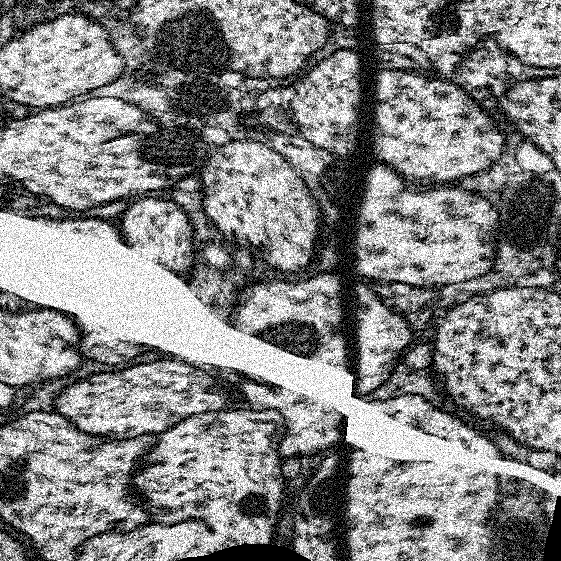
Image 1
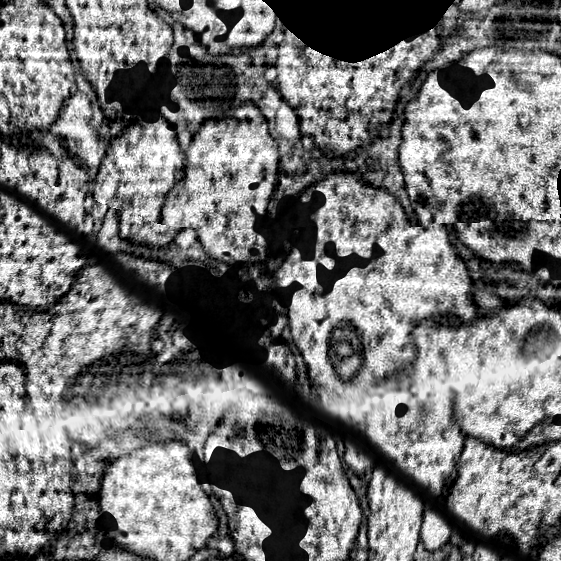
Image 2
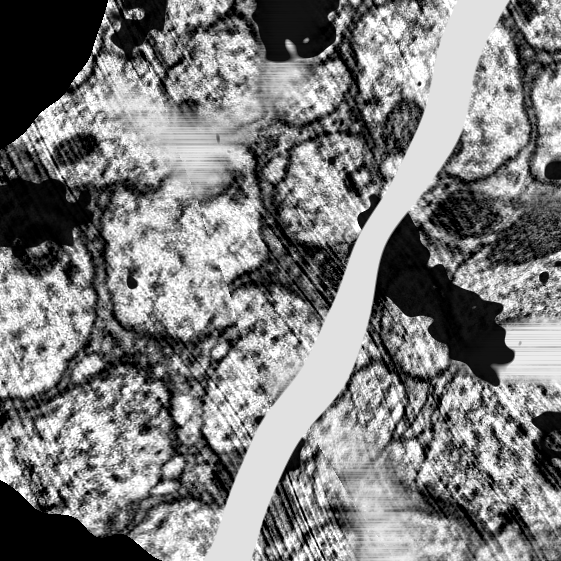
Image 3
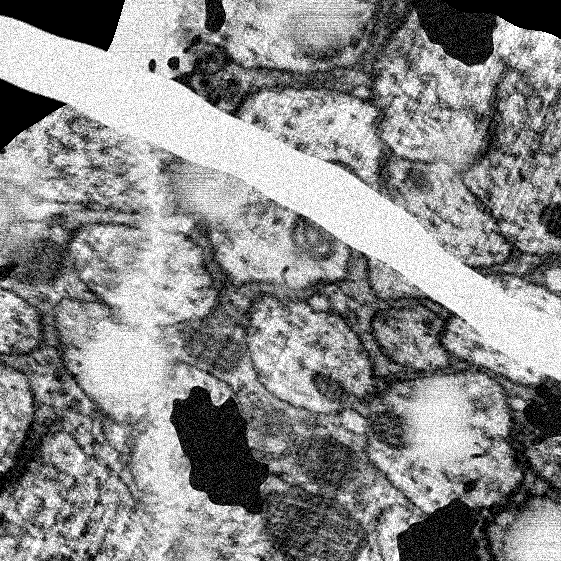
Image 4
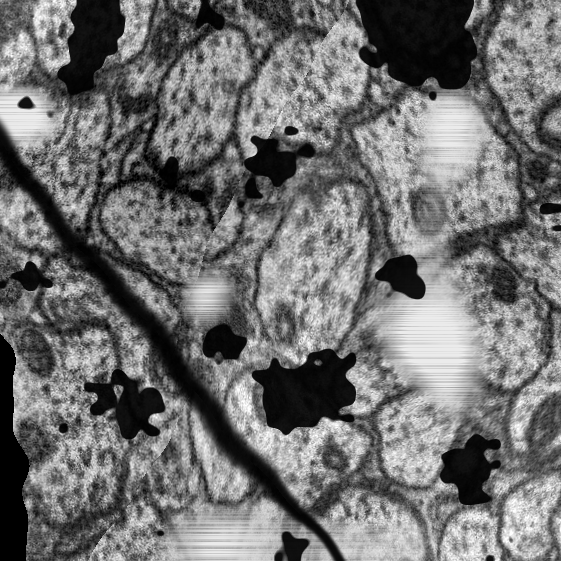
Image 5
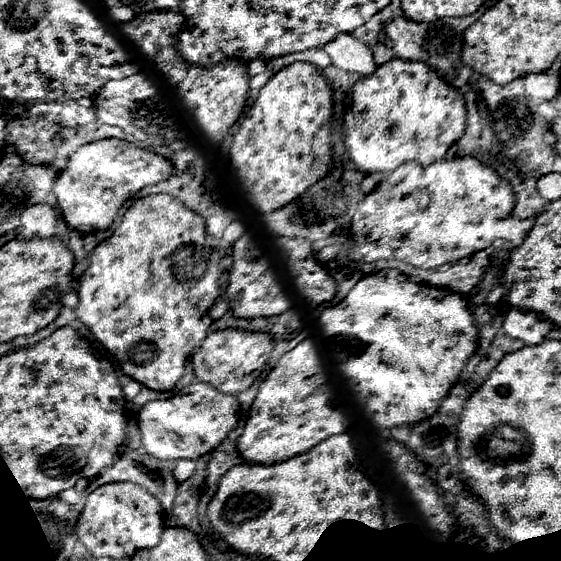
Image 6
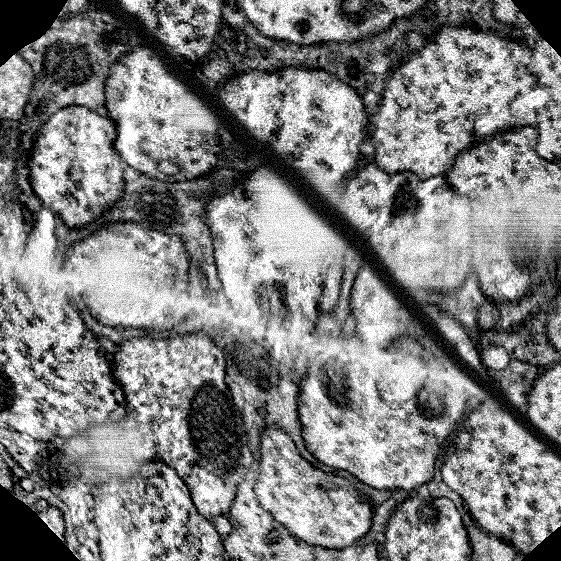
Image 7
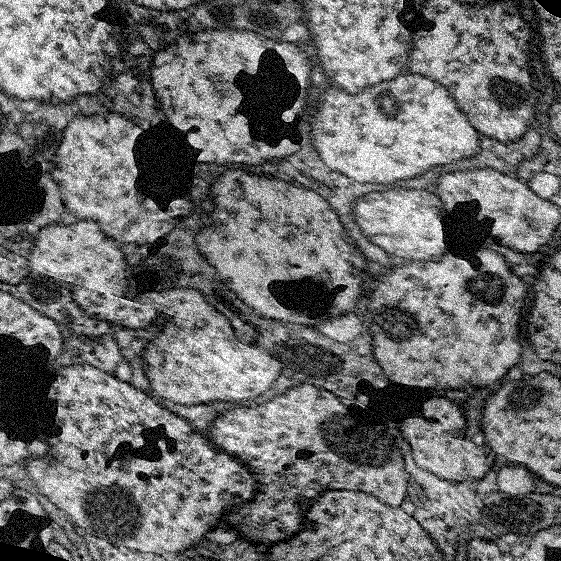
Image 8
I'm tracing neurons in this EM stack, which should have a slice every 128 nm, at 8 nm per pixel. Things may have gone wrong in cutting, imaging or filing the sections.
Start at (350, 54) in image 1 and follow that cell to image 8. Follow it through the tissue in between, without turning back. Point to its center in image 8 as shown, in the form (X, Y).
(215, 353)

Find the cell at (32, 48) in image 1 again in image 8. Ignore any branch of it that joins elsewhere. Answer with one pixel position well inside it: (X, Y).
(454, 447)

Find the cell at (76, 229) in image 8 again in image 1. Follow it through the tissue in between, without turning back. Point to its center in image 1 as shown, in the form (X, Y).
(437, 133)

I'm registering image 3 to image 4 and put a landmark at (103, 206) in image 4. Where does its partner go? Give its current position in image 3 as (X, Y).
(168, 426)

